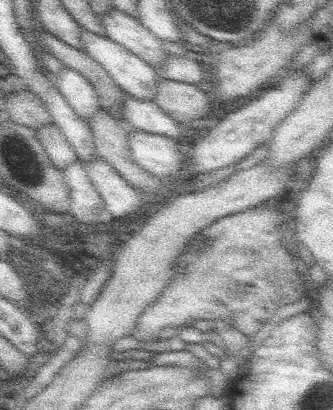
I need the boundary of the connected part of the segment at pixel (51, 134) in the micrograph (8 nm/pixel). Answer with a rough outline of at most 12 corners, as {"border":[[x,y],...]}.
{"border":[[54,121],[37,133],[50,161],[64,171],[79,161]]}

